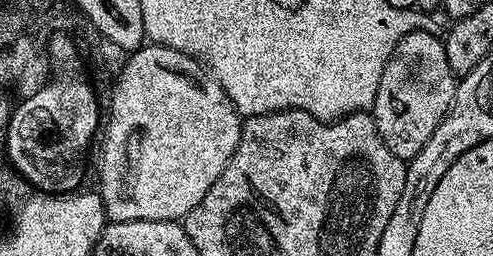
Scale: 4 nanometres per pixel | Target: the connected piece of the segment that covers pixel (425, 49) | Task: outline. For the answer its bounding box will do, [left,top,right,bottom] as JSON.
[371,31,458,160]

